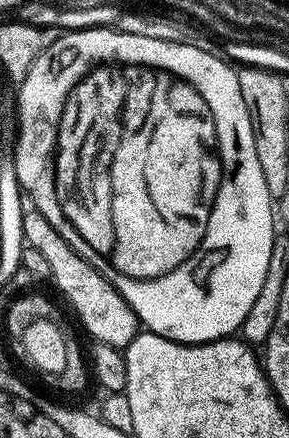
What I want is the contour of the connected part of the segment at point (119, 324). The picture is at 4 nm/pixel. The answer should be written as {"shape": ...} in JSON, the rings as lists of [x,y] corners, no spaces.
{"shape":[[[26,206],[22,221],[25,243],[34,247],[47,260],[51,283],[69,298],[69,303],[73,306],[78,321],[85,326],[90,340],[124,349],[139,330],[139,320],[131,305],[127,305],[127,301],[113,288],[112,283],[107,282],[86,259],[79,257],[79,253],[75,253],[75,249],[71,249],[63,237],[59,237],[57,230],[36,207]]]}

